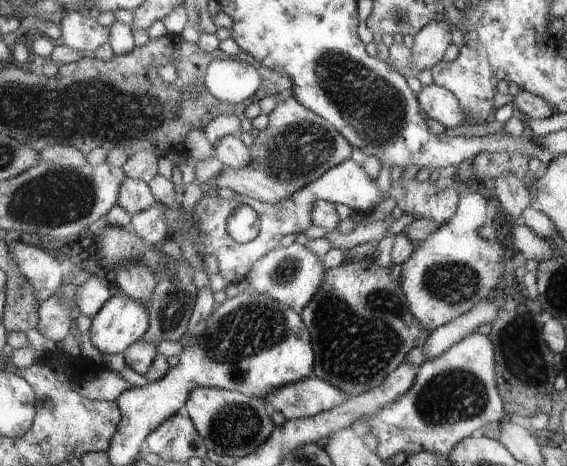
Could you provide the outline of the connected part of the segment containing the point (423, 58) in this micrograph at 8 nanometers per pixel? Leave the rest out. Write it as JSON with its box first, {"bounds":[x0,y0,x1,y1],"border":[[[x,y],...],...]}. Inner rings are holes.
{"bounds":[411,21,453,76],"border":[[[433,21],[417,36],[414,36],[411,75],[417,76],[423,70],[432,69],[433,66],[444,60],[445,53],[453,44],[449,26],[451,26],[449,22]]]}

